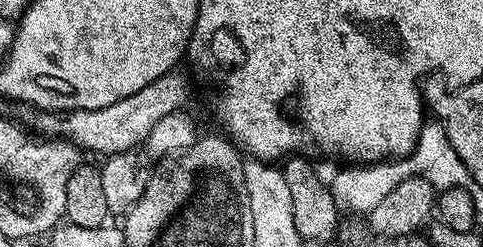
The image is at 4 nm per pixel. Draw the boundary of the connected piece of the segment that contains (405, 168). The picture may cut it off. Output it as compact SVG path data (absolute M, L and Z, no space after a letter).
M438 122L424 123L419 140L415 144L415 149L407 156L400 156L389 160L381 160L366 166L343 166L335 177L330 177L329 187L335 195L335 203L340 209L351 212L363 212L370 214L385 198L385 194L390 194L393 186L400 184L405 178L414 176L425 176L436 186L459 186L464 183L467 167L458 154L453 150L453 146L447 140L447 135L442 124Z

